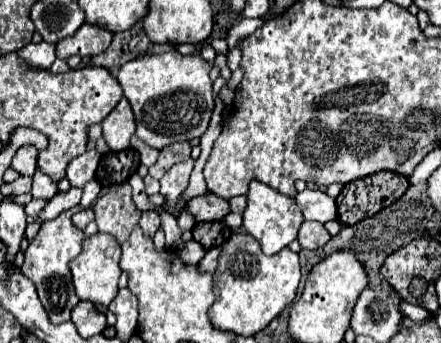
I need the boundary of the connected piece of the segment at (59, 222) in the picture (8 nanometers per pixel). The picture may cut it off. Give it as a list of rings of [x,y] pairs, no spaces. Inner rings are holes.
[[[80,205],[61,213],[57,219],[47,221],[41,225],[35,241],[31,241],[29,249],[25,251],[25,263],[21,267],[21,273],[33,281],[39,301],[45,307],[51,323],[65,323],[71,319],[71,309],[79,303],[79,297],[75,295],[75,287],[71,281],[69,273],[69,261],[79,255],[81,241],[83,241],[83,231],[75,229],[71,223],[74,214],[84,210]]]

